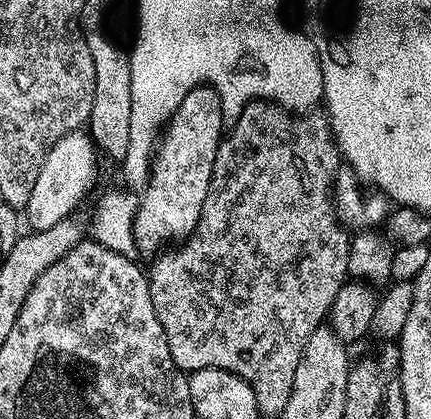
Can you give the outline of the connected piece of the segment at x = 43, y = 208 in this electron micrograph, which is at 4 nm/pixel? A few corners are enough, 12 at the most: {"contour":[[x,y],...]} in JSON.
{"contour":[[87,133],[54,144],[26,204],[33,231],[73,213],[96,176]]}

